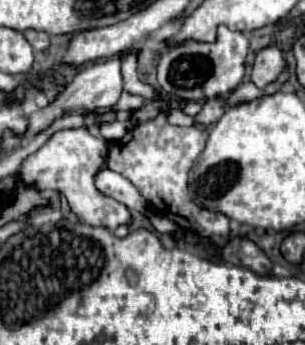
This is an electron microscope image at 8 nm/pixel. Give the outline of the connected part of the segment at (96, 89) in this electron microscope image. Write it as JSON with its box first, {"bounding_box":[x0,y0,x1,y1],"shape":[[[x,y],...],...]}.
{"bounding_box":[29,57,123,135],"shape":[[[111,57],[103,63],[95,63],[95,65],[89,65],[85,69],[81,69],[75,79],[67,85],[67,89],[55,99],[55,103],[51,103],[49,107],[33,113],[29,117],[29,135],[31,133],[39,133],[41,129],[45,129],[53,119],[61,117],[63,113],[71,113],[75,109],[97,109],[97,107],[111,107],[119,101],[119,95],[123,91],[123,83],[121,83],[121,63],[123,59],[121,57]]]}

